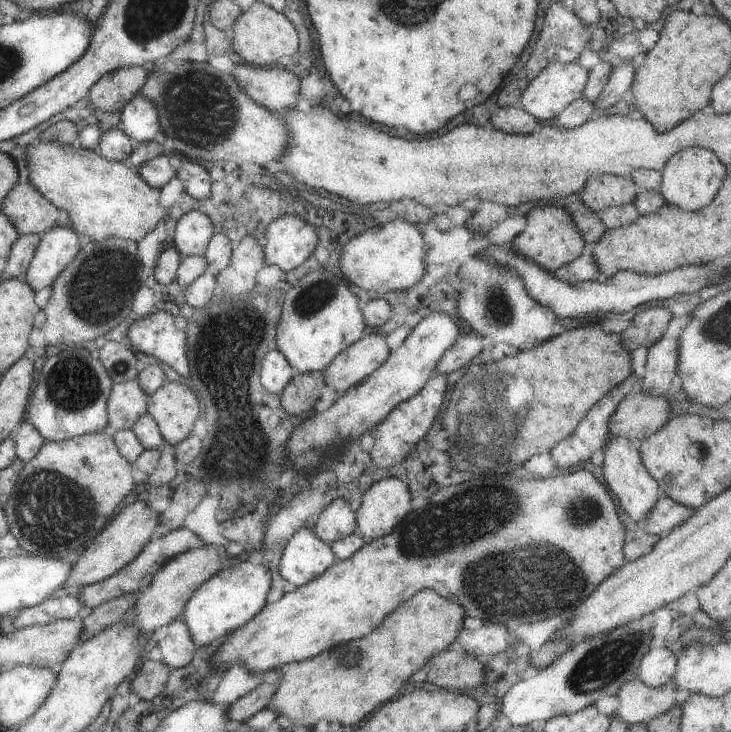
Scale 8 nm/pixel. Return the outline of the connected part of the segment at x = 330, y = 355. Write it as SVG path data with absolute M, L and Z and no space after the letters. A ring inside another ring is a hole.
M323 266L305 274L287 290L275 326L276 349L296 373L322 371L339 352L361 338L365 326L379 328L390 315L391 305L377 298L369 299L359 310L359 299L345 278Z

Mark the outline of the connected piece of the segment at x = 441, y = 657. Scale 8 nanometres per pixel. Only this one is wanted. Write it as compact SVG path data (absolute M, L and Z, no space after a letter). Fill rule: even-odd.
M451 646L430 658L423 670L426 681L433 686L463 693L477 688L486 673L483 662L463 650L453 650Z

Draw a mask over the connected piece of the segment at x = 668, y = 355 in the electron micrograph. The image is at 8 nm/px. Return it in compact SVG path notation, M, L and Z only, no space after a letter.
M664 335L646 350L641 391L653 396L667 396L669 382L675 376L676 364L677 338Z

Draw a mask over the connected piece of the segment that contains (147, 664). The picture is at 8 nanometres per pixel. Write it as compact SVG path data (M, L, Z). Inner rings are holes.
M145 659L135 671L129 692L138 696L140 700L151 700L161 692L171 671L171 668L161 662Z

